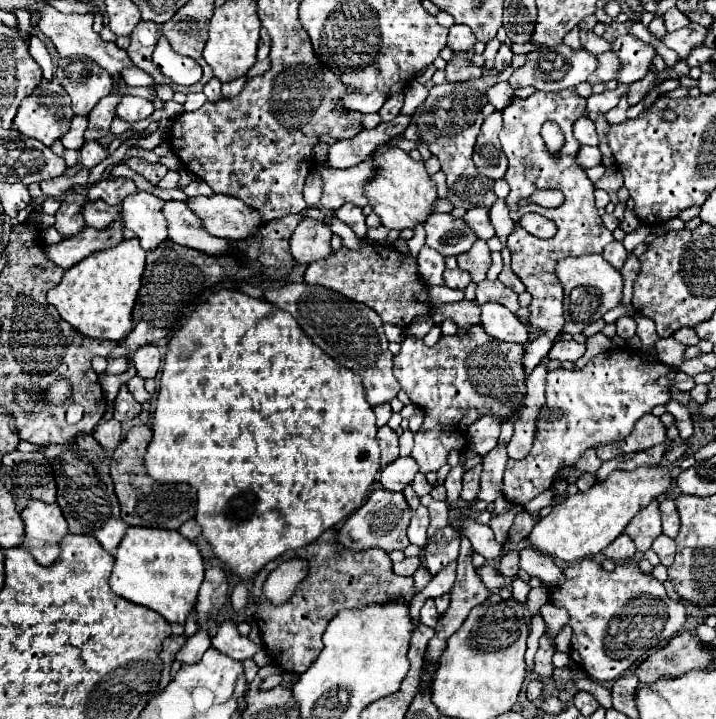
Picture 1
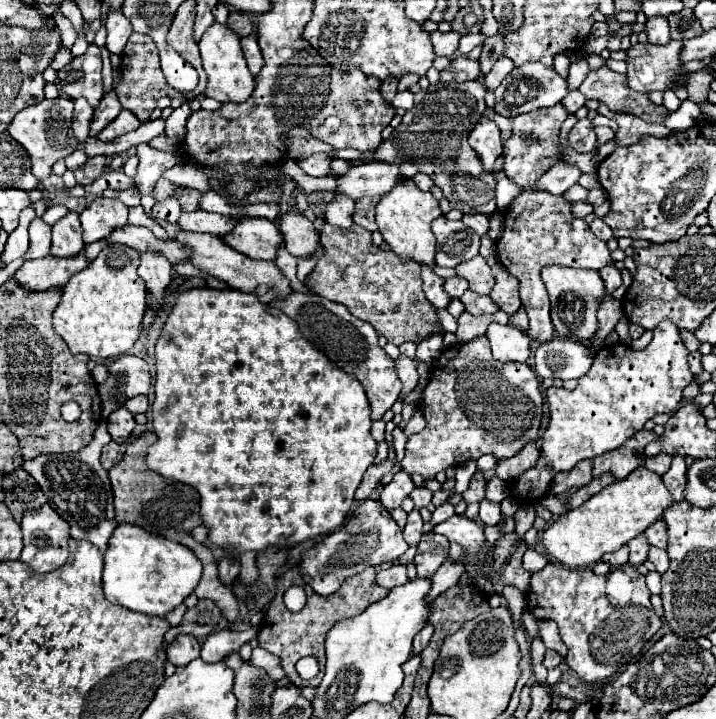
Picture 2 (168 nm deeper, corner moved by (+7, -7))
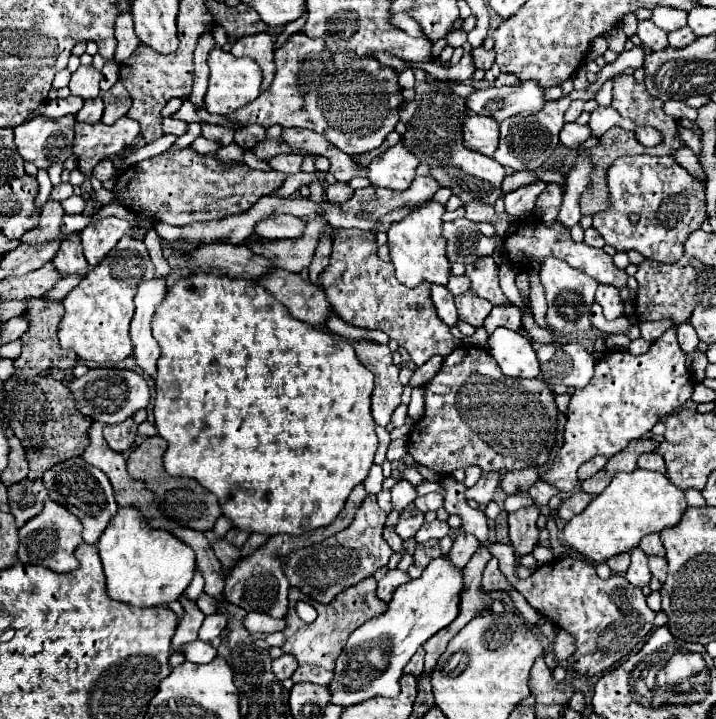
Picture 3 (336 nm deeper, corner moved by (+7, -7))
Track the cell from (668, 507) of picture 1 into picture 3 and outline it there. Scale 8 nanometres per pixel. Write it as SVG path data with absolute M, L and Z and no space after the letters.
M648 534L646 538L642 538L638 548L642 548L642 552L646 556L664 556L664 546L662 546L658 534Z

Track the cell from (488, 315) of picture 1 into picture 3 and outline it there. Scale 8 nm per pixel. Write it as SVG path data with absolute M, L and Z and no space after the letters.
M498 328L488 338L488 352L494 356L502 372L510 378L538 378L540 366L532 342L520 332Z

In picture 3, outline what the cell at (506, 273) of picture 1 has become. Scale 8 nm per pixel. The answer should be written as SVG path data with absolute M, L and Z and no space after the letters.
M496 306L496 308L492 308L490 316L486 318L486 322L482 326L488 332L488 336L500 326L510 328L510 330L520 330L520 326L522 326L520 308L518 306Z

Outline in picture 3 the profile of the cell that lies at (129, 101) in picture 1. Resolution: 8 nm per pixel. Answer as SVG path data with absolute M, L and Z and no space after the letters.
M122 116L112 126L106 126L102 122L98 124L76 122L72 152L78 156L78 168L86 178L90 178L92 168L100 160L116 156L124 148L132 146L138 134L140 134L138 122L130 120L128 116Z

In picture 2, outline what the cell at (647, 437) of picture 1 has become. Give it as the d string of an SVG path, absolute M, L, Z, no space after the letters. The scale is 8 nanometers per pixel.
M640 430L636 432L630 440L624 442L624 446L606 452L602 456L596 456L592 460L592 476L600 476L604 472L612 472L616 480L626 478L634 468L638 468L644 462L644 448L648 442L652 442L656 434L650 430Z

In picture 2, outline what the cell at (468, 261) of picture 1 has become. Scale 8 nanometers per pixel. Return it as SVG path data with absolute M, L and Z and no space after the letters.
M474 256L472 260L458 264L456 272L458 272L458 276L468 280L470 290L474 290L478 294L490 294L490 290L494 286L494 276L482 256Z

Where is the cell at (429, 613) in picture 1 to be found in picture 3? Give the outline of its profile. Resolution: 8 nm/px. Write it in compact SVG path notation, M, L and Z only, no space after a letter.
M420 648L420 650L412 656L412 660L406 664L404 674L416 674L416 676L420 676L422 670L424 670L424 650Z

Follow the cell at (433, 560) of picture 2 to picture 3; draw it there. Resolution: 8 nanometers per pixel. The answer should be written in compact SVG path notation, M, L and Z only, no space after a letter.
M430 540L430 542L424 542L424 544L418 544L412 558L414 558L414 564L408 568L408 574L410 578L418 578L422 574L422 570L434 560L442 556L440 554L440 548L438 548L438 540Z

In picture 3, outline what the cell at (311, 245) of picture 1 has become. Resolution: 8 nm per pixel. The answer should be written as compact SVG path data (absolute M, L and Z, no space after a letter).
M270 216L262 218L254 232L264 240L282 240L282 238L298 238L304 232L306 222L296 216Z

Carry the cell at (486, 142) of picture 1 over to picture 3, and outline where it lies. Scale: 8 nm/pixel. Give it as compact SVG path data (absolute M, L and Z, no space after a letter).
M470 114L462 124L462 138L466 148L492 156L498 148L498 122L494 118Z

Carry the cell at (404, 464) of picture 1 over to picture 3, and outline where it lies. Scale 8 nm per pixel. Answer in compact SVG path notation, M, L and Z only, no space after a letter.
M398 480L396 486L392 488L392 508L402 512L408 504L412 504L416 498L416 488L406 482L406 480Z

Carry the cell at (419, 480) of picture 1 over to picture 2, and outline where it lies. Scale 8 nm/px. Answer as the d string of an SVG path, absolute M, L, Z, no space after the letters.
M414 488L412 494L410 494L410 498L414 500L416 508L420 510L420 508L424 508L424 506L430 504L430 500L432 500L432 490L428 490L428 488Z

